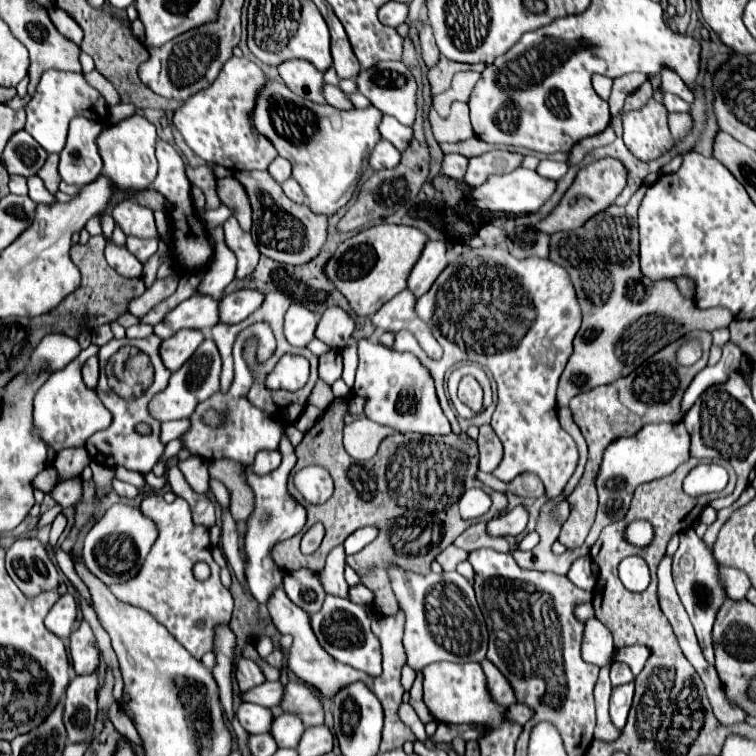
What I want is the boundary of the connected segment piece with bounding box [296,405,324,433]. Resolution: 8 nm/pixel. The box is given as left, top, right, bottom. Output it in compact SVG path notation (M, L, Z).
M308 405L306 411L300 415L300 421L296 421L296 429L300 429L302 433L306 433L308 429L312 429L316 425L316 421L322 417L322 409L314 407L314 405Z

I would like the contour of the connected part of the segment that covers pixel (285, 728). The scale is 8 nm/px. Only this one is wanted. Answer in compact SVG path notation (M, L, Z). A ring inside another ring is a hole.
M290 713L278 715L272 723L272 735L278 747L296 747L304 735L304 729L306 727L300 721L300 717L290 715Z

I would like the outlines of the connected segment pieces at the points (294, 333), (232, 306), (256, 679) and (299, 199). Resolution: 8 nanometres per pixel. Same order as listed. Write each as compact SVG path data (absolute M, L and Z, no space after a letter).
M292 305L284 321L284 331L288 335L288 341L296 347L306 347L316 337L318 321L320 317L314 315L304 305Z
M240 289L222 297L220 323L240 323L264 303L264 293L256 289Z
M238 655L238 659L236 659L236 681L238 681L240 691L246 693L252 687L262 685L266 681L266 677L264 677L262 669L254 661Z
M294 179L284 181L284 183L282 183L282 189L284 189L286 197L288 197L288 199L292 199L294 203L304 203L304 193L302 193L300 185L298 185Z

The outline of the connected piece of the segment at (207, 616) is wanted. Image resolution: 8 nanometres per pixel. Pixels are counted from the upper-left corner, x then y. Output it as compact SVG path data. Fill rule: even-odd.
M150 495L140 503L140 511L156 523L158 539L154 541L142 571L130 583L115 583L110 590L120 601L152 613L190 655L200 659L204 653L212 651L212 627L216 623L228 623L234 605L230 591L220 583L220 567L210 553L208 529L192 521L190 507L180 497L174 503L166 503L162 495ZM196 561L206 561L210 565L212 573L204 583L192 577Z

